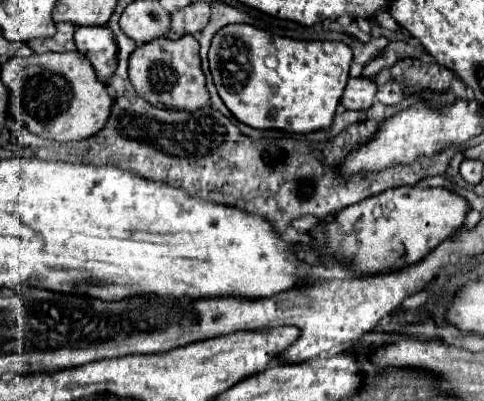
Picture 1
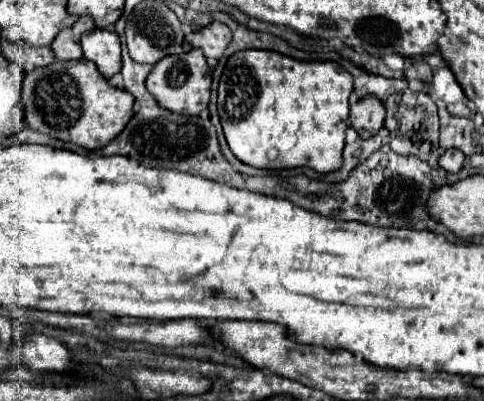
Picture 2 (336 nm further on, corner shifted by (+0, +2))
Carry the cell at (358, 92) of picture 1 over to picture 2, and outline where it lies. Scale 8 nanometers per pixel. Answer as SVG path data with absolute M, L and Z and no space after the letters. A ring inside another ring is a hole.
M363 97L355 105L351 105L349 123L357 131L361 139L369 139L377 135L385 121L385 107L377 97Z

